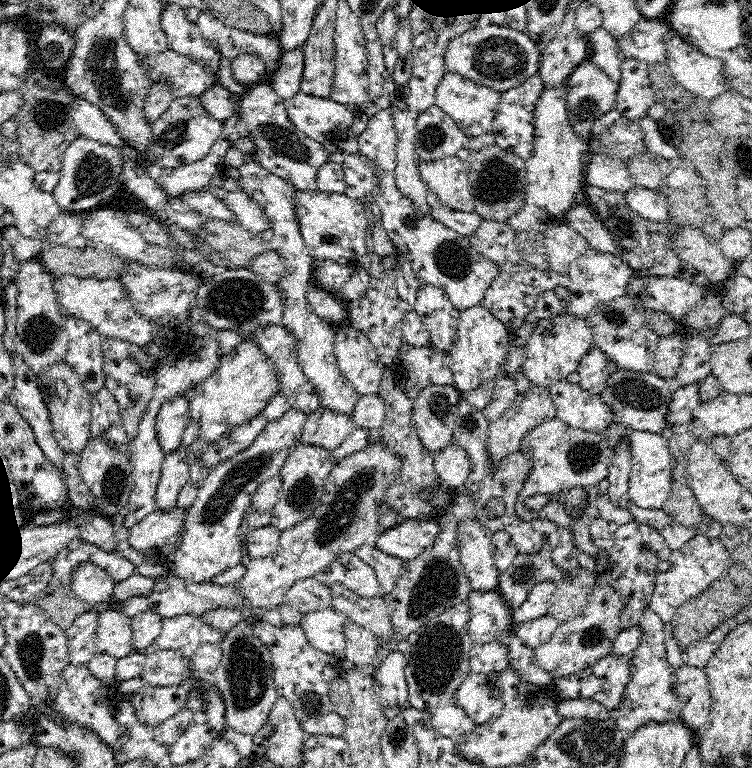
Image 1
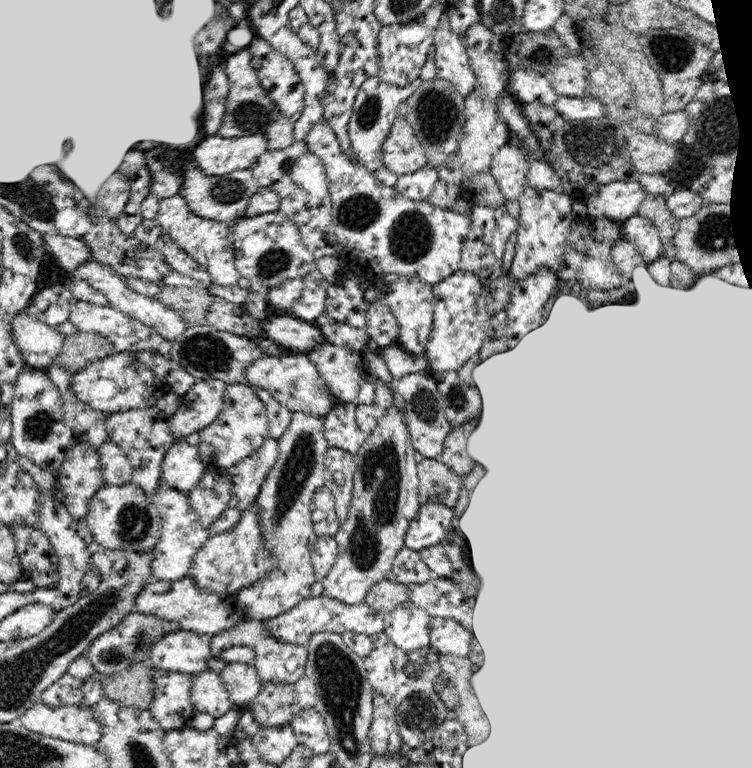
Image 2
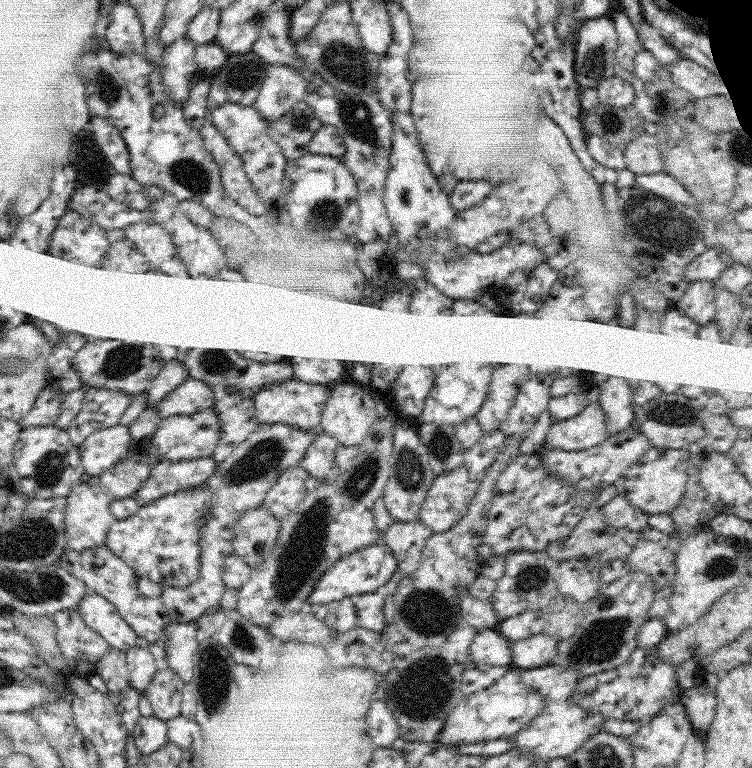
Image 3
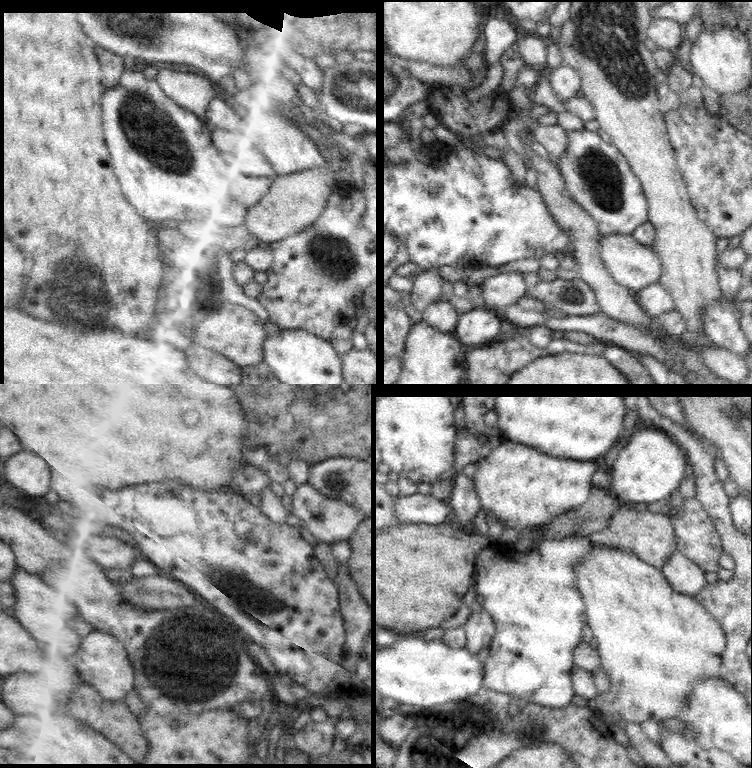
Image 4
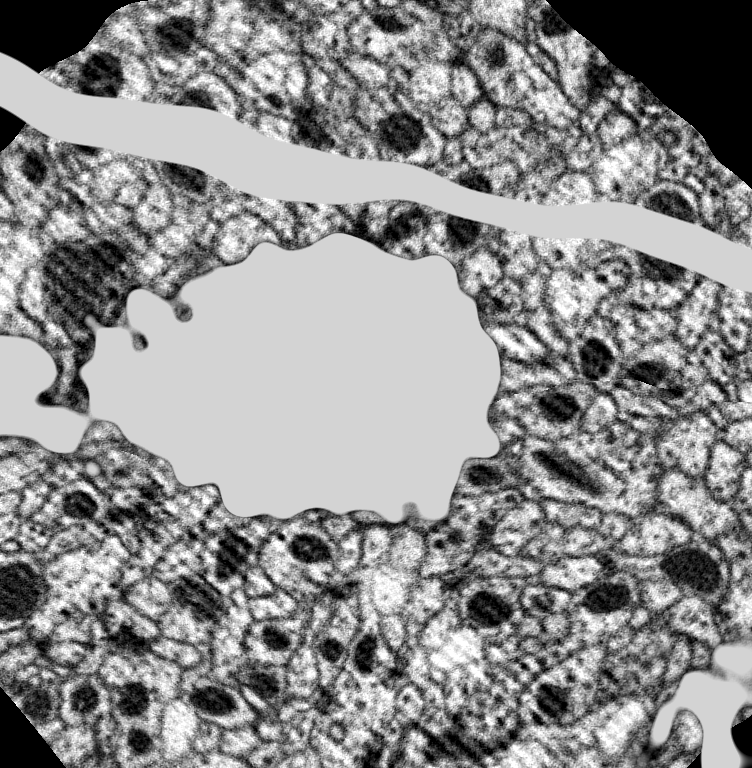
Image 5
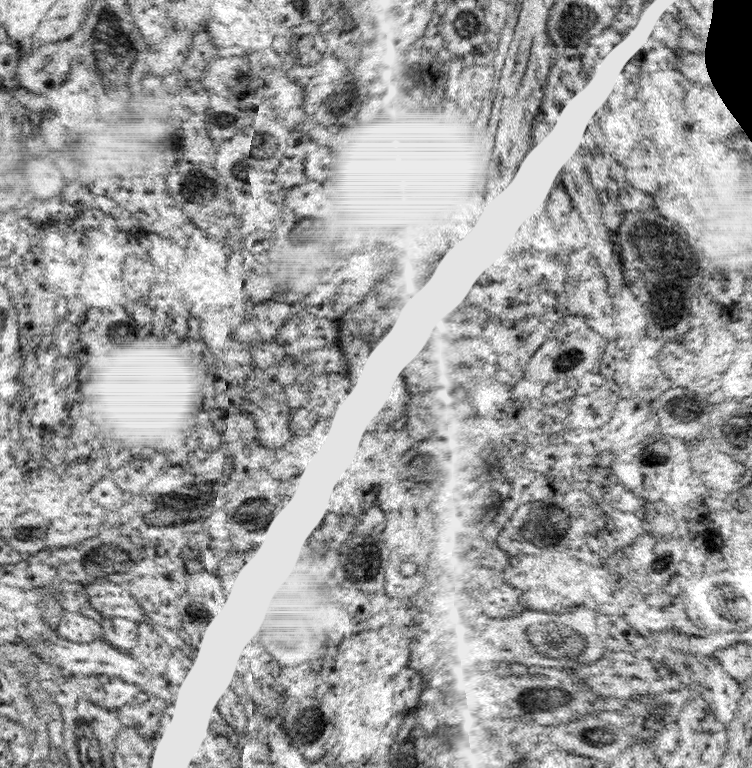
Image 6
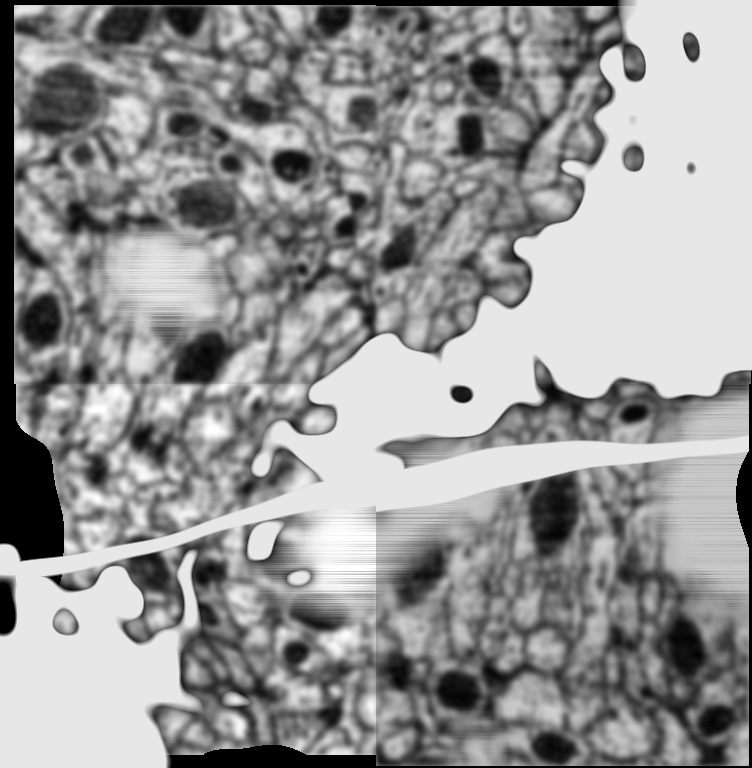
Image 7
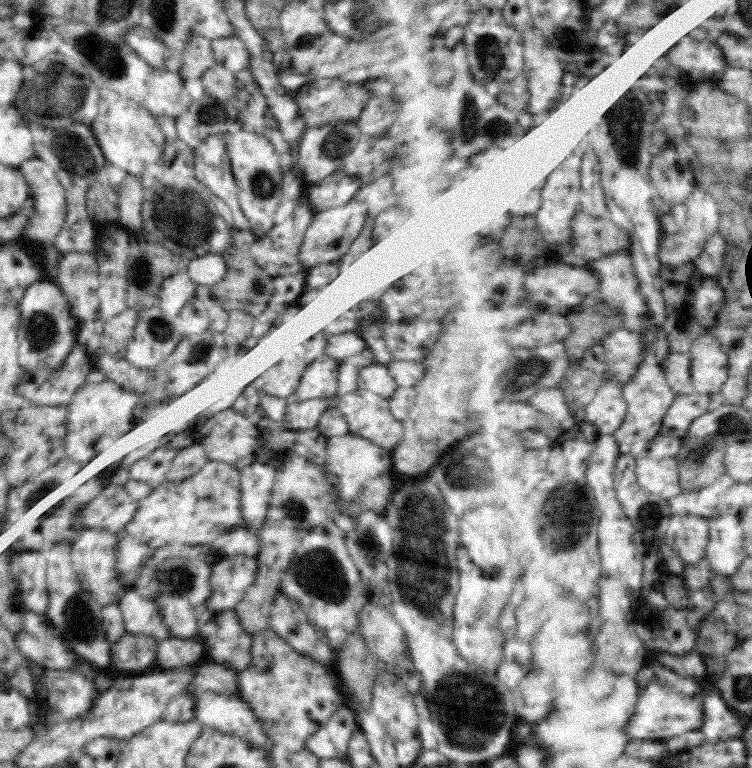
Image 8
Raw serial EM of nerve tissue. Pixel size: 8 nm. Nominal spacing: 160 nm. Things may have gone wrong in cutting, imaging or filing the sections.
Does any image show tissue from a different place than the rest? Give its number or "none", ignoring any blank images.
4

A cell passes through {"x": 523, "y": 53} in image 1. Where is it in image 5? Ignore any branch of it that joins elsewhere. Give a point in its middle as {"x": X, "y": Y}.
{"x": 33, "y": 537}

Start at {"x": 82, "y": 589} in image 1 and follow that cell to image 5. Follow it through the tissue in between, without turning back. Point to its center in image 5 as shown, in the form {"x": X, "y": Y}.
{"x": 723, "y": 477}

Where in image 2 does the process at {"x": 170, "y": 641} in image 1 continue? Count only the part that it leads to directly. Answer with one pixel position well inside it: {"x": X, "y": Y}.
{"x": 275, "y": 661}

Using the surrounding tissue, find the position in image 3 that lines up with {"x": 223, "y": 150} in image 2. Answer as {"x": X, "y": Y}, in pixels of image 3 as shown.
{"x": 302, "y": 69}

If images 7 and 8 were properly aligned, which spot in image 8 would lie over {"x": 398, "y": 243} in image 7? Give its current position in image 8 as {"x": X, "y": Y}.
{"x": 412, "y": 303}

